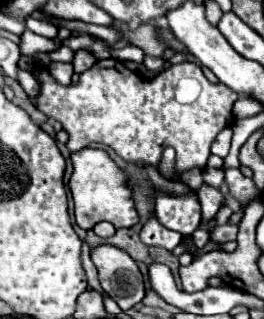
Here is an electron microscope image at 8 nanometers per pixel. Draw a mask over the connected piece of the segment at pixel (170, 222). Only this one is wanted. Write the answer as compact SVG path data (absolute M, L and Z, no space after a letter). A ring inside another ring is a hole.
M192 190L186 196L162 196L156 198L156 218L162 226L180 232L182 236L190 236L202 218L198 192Z

